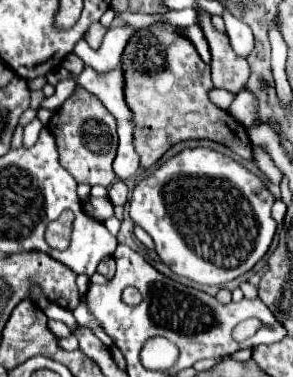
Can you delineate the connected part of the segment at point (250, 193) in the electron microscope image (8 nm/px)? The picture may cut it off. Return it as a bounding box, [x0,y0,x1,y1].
[130,147,277,287]

